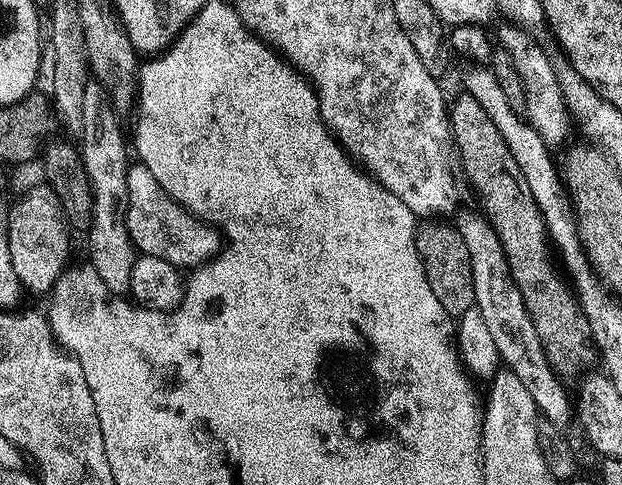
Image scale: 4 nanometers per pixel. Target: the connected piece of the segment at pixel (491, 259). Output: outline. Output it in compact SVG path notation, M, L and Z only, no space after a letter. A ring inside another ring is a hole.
M485 220L466 224L460 230L463 245L471 257L472 285L475 286L474 306L480 309L488 330L492 333L492 342L498 350L498 358L505 370L516 373L538 406L539 416L560 429L566 429L572 423L572 395L566 392L564 384L558 380L554 372L555 364L546 356L546 346L536 333L536 325L532 325L532 317L524 305L524 297L516 285L506 260L506 254L498 240L497 233Z

